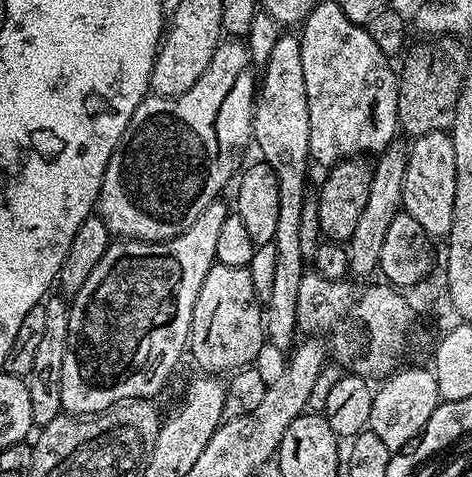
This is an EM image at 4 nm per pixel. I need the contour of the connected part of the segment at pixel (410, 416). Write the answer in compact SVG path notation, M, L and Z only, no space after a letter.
M398 367L392 376L384 377L376 385L371 402L368 431L377 435L392 453L412 444L427 426L431 414L435 414L438 404L442 403L436 374L432 367L405 367Z

